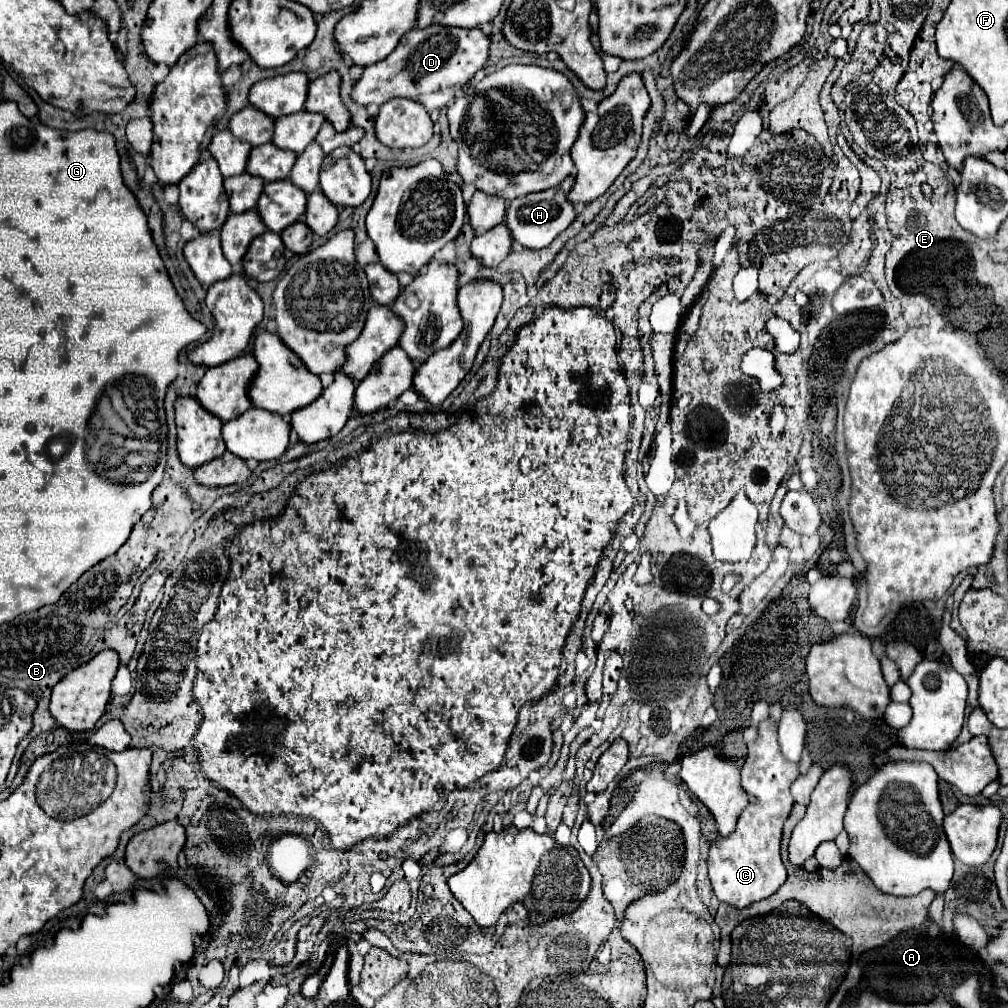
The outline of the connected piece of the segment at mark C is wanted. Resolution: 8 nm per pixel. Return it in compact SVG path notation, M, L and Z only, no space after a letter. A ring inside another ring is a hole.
M766 718L758 726L758 736L748 744L746 762L742 766L742 788L754 796L754 802L738 818L736 832L730 838L718 838L708 852L708 876L712 890L720 902L734 908L746 908L758 900L772 896L786 882L786 866L780 856L782 826L794 806L790 794L792 782L798 778L798 762L784 758L778 746L778 724Z

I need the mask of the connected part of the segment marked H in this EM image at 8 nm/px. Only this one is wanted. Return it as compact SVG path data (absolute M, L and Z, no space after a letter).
M574 176L566 178L562 184L538 192L538 194L526 194L522 198L516 198L514 202L510 202L508 210L506 210L506 224L512 232L514 242L526 246L526 248L546 248L560 232L564 232L574 220L576 220L576 208L574 204L568 200L568 192L572 190L574 184Z

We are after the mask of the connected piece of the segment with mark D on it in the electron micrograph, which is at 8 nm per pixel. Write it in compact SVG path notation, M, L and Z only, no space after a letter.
M428 26L428 28L414 28L410 34L402 36L402 42L396 46L394 54L386 58L386 62L378 62L378 66L364 68L360 80L352 90L352 100L368 106L368 104L384 104L390 98L412 98L426 106L428 112L446 108L450 100L456 98L458 92L470 82L470 78L488 64L490 58L490 36L484 34L480 28L446 28L446 26Z

